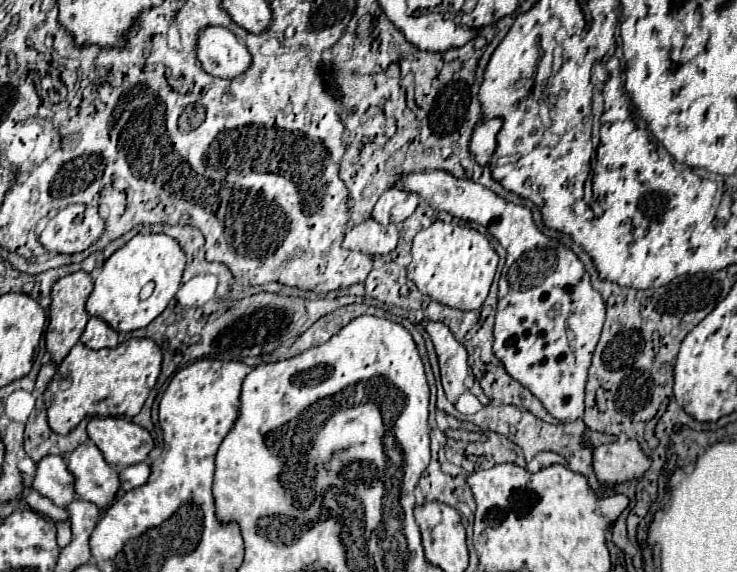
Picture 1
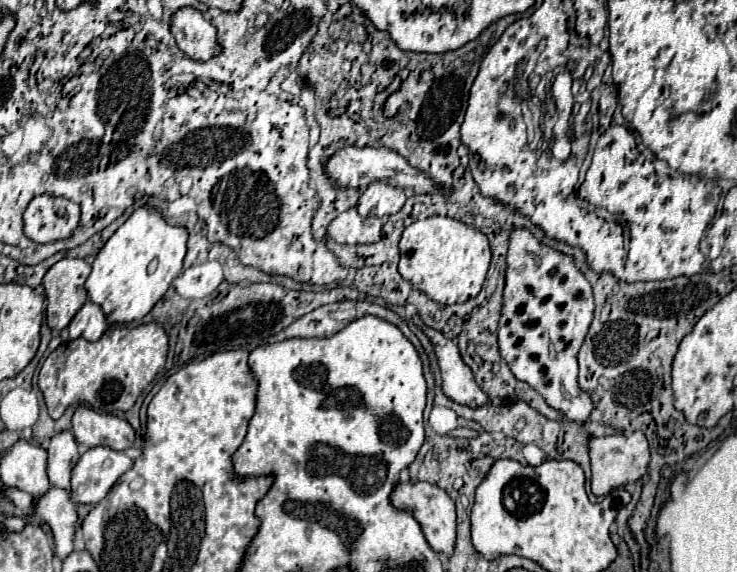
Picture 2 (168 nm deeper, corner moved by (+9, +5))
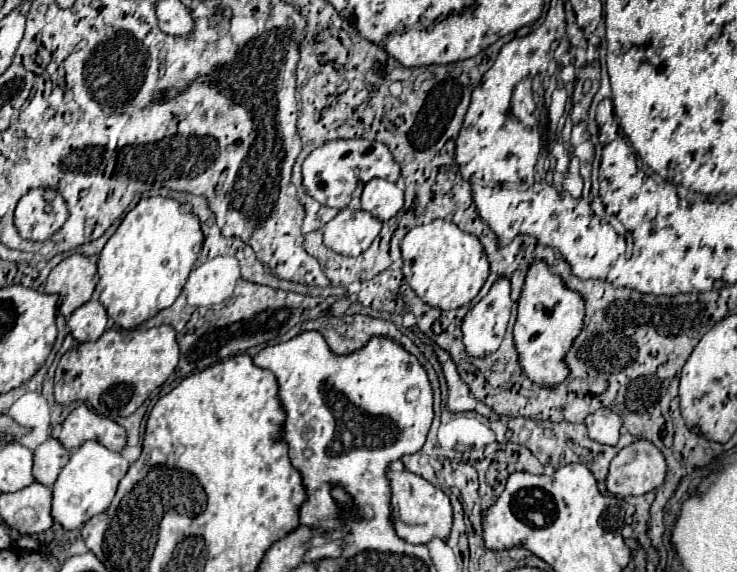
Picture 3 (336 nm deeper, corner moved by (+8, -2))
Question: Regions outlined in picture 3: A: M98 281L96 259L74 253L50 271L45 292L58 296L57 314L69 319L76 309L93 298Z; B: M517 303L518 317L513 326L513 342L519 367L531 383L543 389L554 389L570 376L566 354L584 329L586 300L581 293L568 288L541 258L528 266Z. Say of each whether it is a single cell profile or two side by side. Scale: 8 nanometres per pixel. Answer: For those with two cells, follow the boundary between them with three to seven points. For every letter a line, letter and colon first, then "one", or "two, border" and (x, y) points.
A: one
B: one

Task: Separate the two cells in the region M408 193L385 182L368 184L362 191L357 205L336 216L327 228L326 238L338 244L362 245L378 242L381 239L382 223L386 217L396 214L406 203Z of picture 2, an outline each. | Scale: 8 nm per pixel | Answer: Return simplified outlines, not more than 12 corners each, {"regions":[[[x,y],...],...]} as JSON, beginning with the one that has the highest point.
{"regions":[[[371,182],[360,194],[360,216],[385,220],[403,208],[403,188]],[[357,207],[336,216],[326,238],[362,245],[381,239],[383,220]]]}

